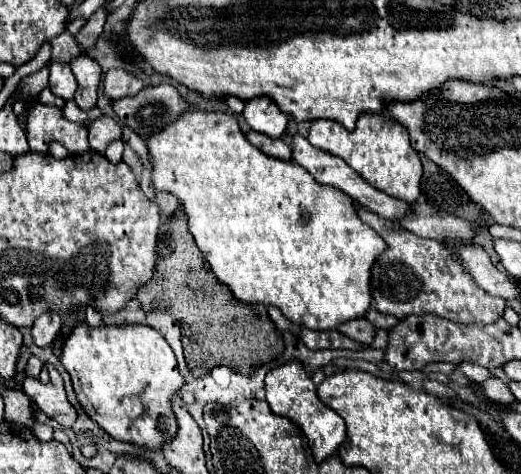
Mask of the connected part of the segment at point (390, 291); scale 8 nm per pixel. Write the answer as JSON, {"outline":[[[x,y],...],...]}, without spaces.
{"outline":[[[359,208],[359,218],[369,224],[389,248],[373,266],[371,288],[373,302],[379,312],[397,316],[399,320],[411,314],[437,314],[459,324],[491,324],[503,318],[505,298],[491,296],[475,286],[473,278],[457,264],[455,254],[451,254],[443,244],[419,238],[365,208]]]}

